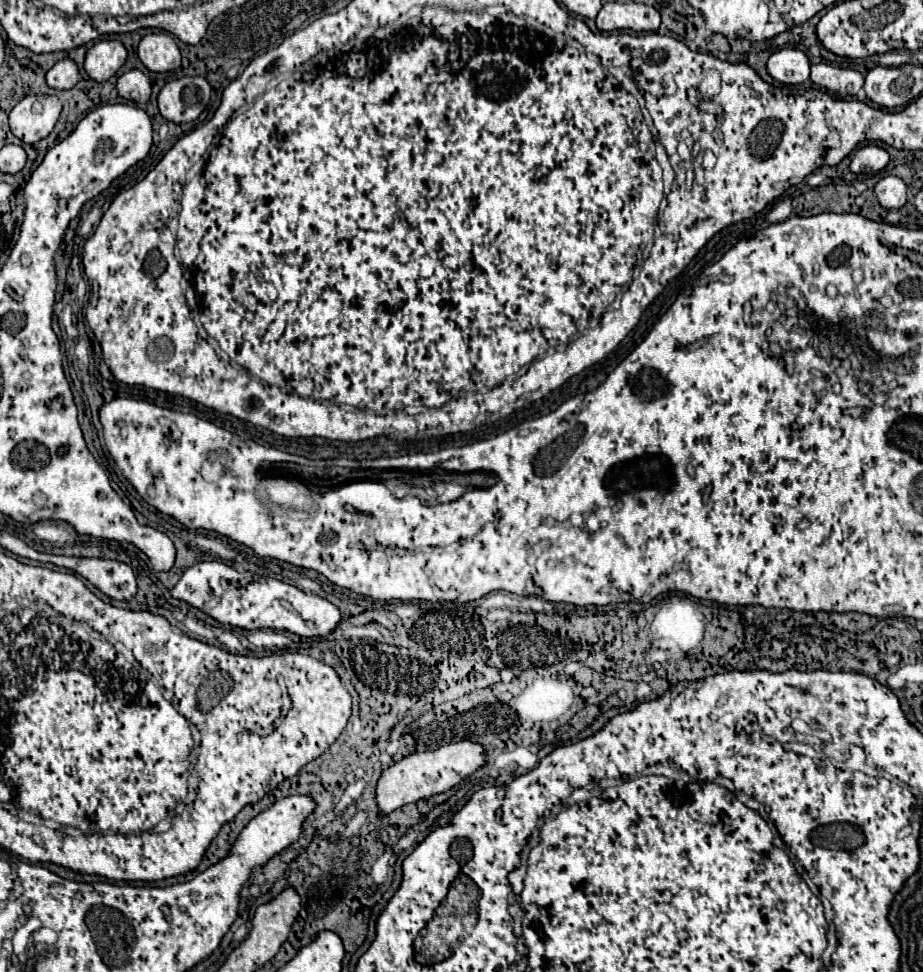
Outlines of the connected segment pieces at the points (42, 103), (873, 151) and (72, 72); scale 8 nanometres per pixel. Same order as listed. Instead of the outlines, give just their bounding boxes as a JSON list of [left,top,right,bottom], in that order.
[[10,96,62,144],[850,146,890,172],[46,58,80,90]]

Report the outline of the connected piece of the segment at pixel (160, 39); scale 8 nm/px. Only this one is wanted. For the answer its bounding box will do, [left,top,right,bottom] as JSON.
[138,34,180,72]

